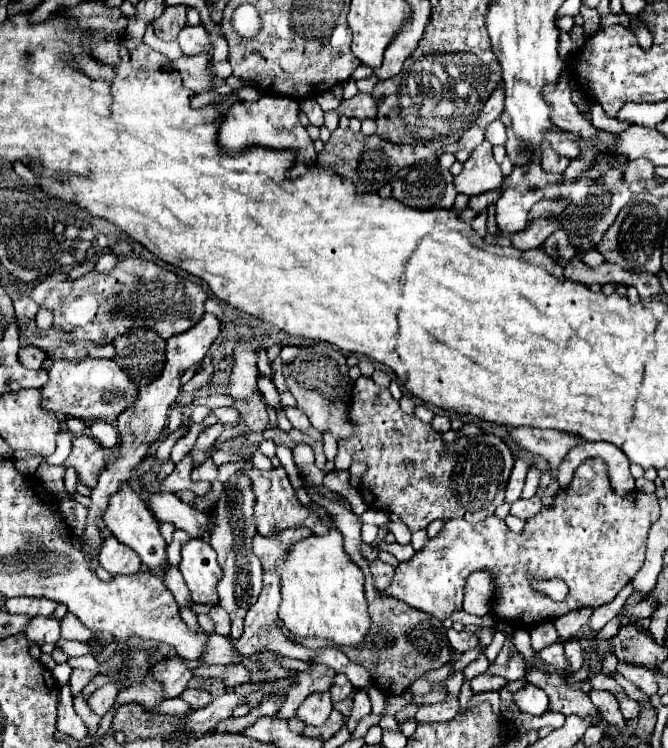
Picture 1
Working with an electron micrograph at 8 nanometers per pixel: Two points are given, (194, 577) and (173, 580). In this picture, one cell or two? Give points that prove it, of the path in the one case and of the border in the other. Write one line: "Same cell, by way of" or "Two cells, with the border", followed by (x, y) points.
Two cells, with the border (178, 566), (189, 589), (190, 599), (195, 604), (212, 607)

